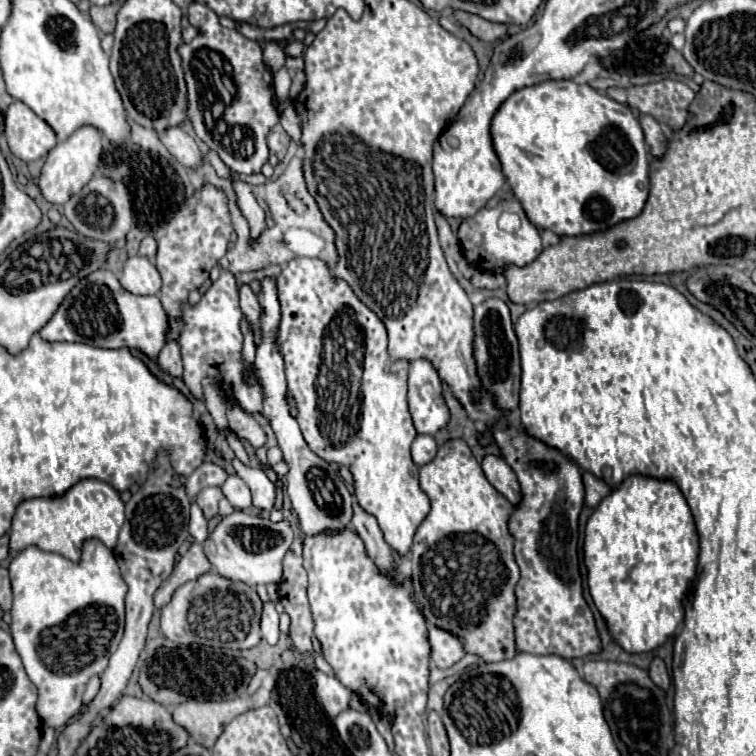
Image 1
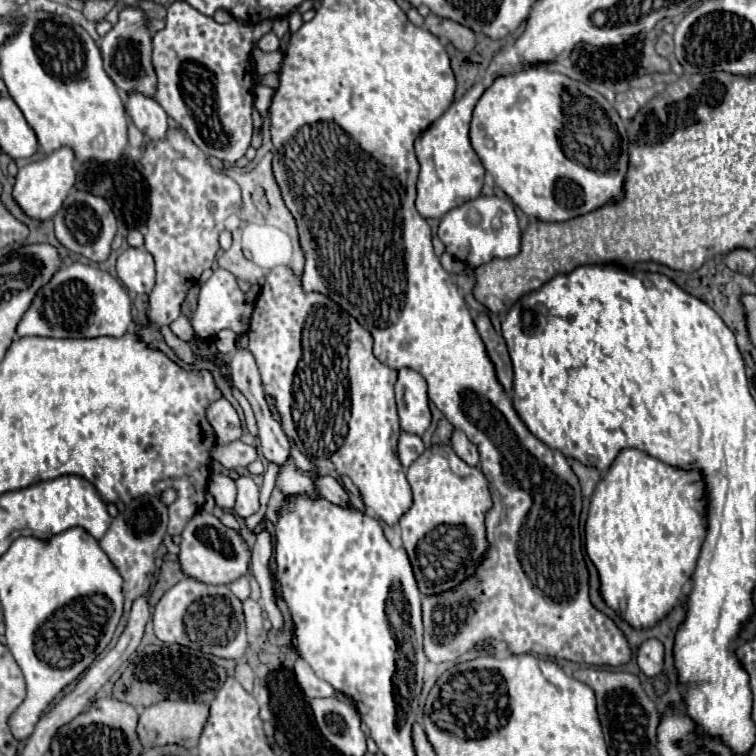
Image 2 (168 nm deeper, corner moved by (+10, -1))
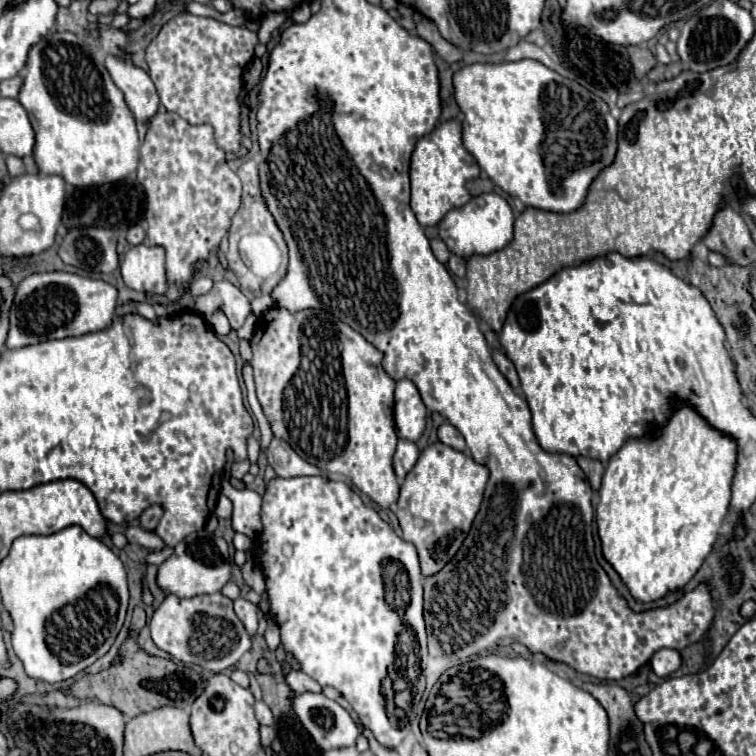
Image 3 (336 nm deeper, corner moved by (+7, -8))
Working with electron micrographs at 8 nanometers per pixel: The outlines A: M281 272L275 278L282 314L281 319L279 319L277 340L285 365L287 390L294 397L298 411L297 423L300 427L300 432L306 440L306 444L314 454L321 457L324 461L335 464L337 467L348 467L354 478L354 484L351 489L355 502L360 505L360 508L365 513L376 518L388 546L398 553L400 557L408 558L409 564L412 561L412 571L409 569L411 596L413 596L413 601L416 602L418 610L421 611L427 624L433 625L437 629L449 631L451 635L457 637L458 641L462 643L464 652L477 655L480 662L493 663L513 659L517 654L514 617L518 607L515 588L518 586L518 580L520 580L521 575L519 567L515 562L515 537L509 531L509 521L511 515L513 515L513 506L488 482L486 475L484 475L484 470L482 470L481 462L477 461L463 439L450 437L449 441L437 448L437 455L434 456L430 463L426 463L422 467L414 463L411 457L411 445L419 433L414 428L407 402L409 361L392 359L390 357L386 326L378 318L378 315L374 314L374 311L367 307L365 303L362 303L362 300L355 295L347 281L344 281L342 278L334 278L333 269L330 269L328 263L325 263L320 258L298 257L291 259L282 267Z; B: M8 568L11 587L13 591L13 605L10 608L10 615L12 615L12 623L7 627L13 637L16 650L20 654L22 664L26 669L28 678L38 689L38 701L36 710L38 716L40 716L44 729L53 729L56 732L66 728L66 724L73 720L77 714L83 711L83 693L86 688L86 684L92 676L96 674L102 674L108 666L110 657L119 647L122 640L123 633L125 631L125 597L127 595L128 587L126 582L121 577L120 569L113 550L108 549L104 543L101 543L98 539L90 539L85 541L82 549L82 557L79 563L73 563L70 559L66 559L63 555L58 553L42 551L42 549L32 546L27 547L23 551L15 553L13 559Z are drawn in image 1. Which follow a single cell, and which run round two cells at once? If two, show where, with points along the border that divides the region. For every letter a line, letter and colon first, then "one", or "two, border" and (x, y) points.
A: two, border (419, 467), (419, 487), (429, 499), (430, 508), (427, 515), (414, 531), (408, 557)
B: one

